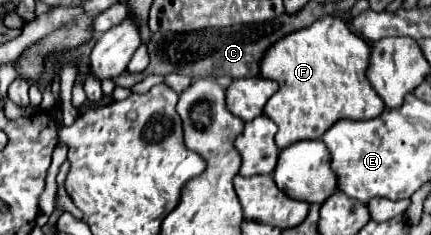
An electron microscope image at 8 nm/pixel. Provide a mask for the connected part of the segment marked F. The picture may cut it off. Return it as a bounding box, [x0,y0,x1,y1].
[261,16,385,150]

